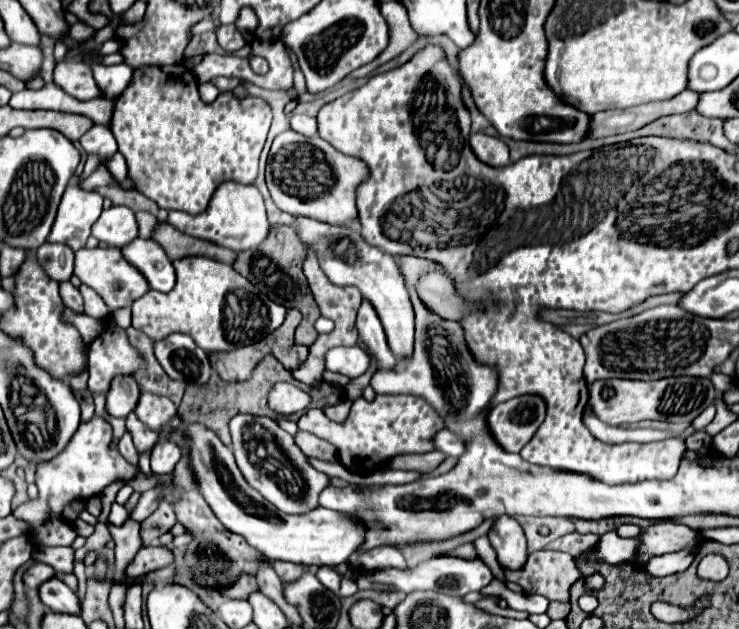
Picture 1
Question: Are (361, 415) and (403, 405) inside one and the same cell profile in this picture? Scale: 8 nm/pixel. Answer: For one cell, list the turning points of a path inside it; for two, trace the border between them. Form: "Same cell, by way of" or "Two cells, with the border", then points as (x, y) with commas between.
Same cell, by way of (379, 416)

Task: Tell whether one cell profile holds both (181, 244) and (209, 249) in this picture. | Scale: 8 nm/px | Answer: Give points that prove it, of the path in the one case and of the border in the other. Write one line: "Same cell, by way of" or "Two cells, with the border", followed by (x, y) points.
Same cell, by way of (195, 249)

